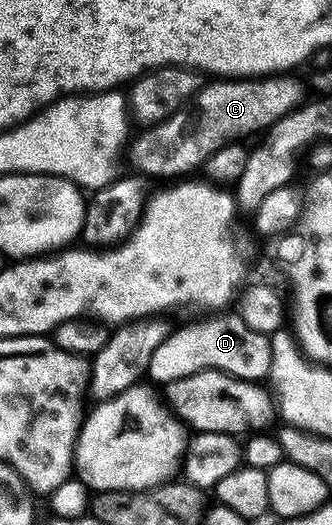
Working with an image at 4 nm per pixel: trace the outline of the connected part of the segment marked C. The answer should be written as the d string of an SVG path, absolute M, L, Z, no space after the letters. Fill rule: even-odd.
M269 75L267 77L250 77L247 79L216 79L213 80L213 85L205 84L194 98L194 106L196 105L196 110L192 110L192 107L180 109L177 113L175 113L174 116L168 117L166 120L161 121L160 124L147 126L147 128L143 130L144 134L142 134L136 142L134 142L135 140L131 142L130 153L132 149L133 163L141 169L141 171L139 170L141 174L149 173L149 175L152 177L172 177L168 179L176 179L181 175L191 174L188 173L191 171L191 169L199 170L201 166L203 166L204 162L207 161L208 157L210 155L214 155L214 151L218 151L222 147L226 147L227 145L231 145L233 143L243 142L245 140L243 137L248 137L251 135L251 133L258 132L259 129L264 129L263 131L271 130L272 125L278 119L282 119L287 113L293 113L295 109L299 109L301 105L305 104L306 96L304 97L304 85L299 81L298 78L292 76L296 75Z

